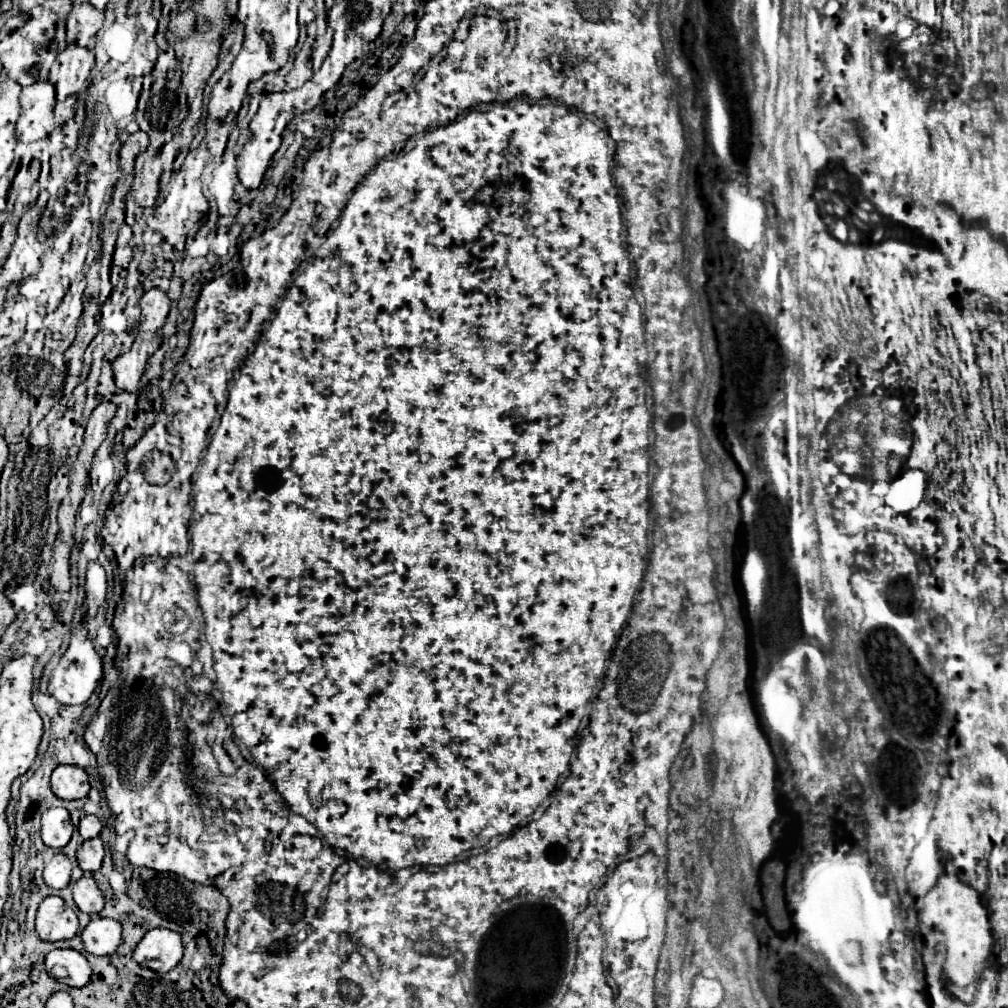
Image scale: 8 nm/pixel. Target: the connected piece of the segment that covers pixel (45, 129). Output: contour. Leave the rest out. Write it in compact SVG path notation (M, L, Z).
M35 82L21 90L21 114L15 124L17 142L35 142L53 132L55 88L49 82Z

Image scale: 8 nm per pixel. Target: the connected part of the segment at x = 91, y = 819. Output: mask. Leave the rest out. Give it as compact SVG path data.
M83 816L81 818L81 822L79 822L79 834L83 836L83 840L91 840L91 838L95 838L95 836L99 836L99 832L101 832L101 822L99 822L99 818L97 816Z

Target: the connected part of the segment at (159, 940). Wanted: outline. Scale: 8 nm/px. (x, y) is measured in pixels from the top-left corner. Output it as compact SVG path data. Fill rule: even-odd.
M165 928L149 930L133 950L133 960L143 968L155 972L169 972L173 966L181 962L181 956L183 956L181 936Z

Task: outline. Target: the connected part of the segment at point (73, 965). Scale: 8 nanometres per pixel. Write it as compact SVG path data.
M53 950L51 954L47 954L45 964L47 964L47 970L51 970L53 966L63 966L69 972L69 978L61 982L73 988L83 988L85 984L91 982L91 976L93 976L91 964L77 950Z

